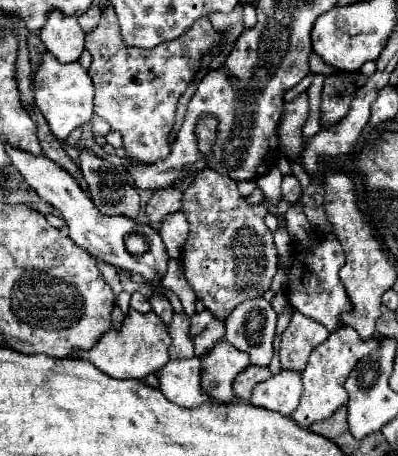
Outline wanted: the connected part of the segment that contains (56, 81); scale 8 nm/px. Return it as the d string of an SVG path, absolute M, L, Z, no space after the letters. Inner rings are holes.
M44 53L42 57L42 65L34 77L34 97L36 97L36 105L40 107L42 115L46 117L52 133L58 139L66 139L76 127L88 123L92 119L92 99L94 99L94 85L92 79L88 75L86 69L82 69L82 65L76 63L60 63L54 55Z

